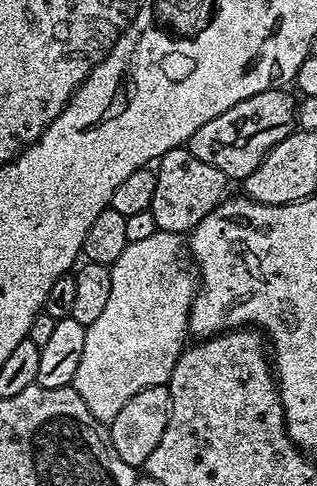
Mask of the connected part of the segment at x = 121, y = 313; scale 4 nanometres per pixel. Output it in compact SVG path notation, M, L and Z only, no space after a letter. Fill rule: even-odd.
M158 229L145 240L127 242L124 252L120 252L118 259L109 266L112 289L108 295L108 304L104 312L100 312L100 316L86 327L84 352L80 356L80 365L76 367L72 383L80 400L88 404L88 412L92 412L92 416L101 422L109 424L136 392L153 385L169 383L172 368L176 368L176 360L188 345L190 308L196 293L195 275L188 262L186 267L185 261L183 235Z

